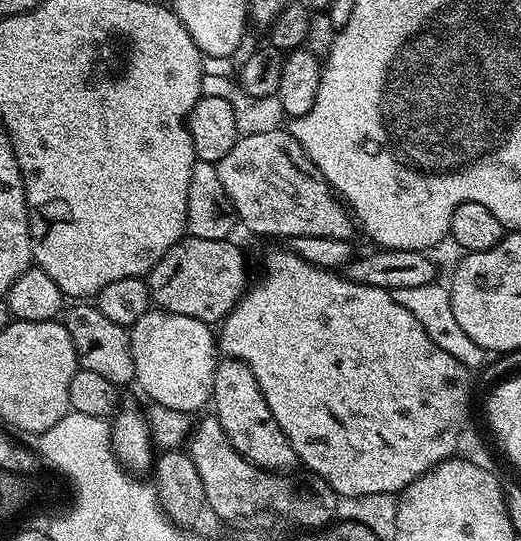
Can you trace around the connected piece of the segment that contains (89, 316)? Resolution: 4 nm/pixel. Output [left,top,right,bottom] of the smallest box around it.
[62,301,135,389]

